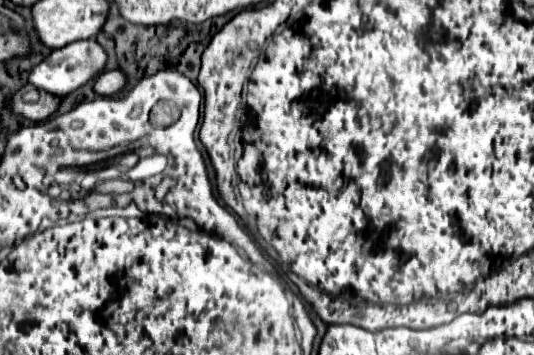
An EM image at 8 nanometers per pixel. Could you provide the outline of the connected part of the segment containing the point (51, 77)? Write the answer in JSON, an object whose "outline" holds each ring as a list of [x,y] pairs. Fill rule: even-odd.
{"outline":[[[90,38],[90,40],[72,42],[72,44],[66,44],[64,48],[54,50],[48,58],[44,58],[38,66],[34,66],[28,74],[28,84],[34,84],[34,88],[50,92],[54,96],[66,96],[76,88],[80,88],[82,84],[86,84],[88,80],[96,78],[104,68],[104,64],[106,64],[106,54],[96,44],[96,40]]]}

